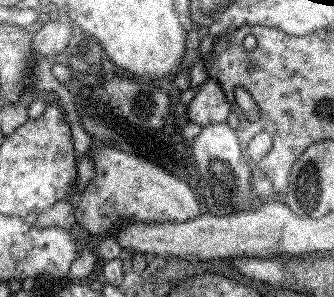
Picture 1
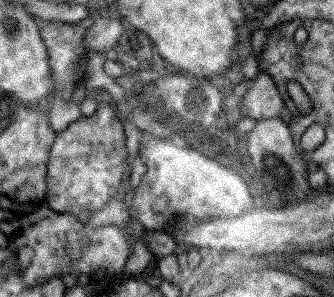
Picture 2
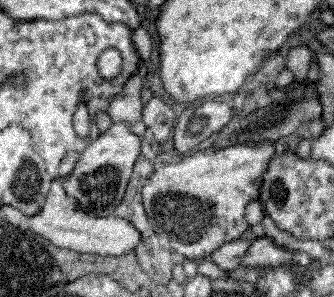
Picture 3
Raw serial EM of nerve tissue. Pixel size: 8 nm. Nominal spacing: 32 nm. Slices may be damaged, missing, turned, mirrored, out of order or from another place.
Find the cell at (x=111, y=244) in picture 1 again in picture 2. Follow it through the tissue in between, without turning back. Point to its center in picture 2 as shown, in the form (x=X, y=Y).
(x=160, y=244)

